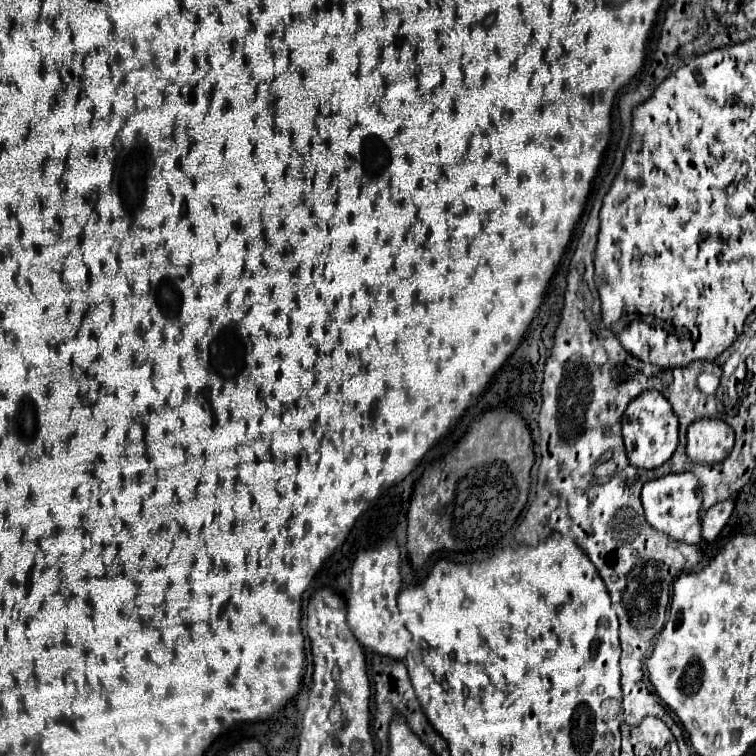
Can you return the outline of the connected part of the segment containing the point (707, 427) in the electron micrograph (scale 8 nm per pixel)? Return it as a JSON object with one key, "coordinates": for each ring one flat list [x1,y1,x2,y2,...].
{"coordinates":[[700,418,688,426,688,458,700,464,718,464,734,446,734,428,716,418]]}

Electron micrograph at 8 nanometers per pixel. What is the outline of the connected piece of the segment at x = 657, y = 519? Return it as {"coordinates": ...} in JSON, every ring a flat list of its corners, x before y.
{"coordinates":[[692,472,668,474,646,482,642,488,642,504,646,512,646,520,660,532,666,532,674,540,682,540,686,544,700,544,700,510,702,510,702,494,700,480,692,476]]}

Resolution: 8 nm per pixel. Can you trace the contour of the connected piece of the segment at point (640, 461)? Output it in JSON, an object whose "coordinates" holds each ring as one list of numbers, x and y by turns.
{"coordinates":[[646,390,628,404,622,416,622,434,630,464,652,470,656,466,662,466,678,446,678,416,674,414,664,394,660,394,658,390]]}

